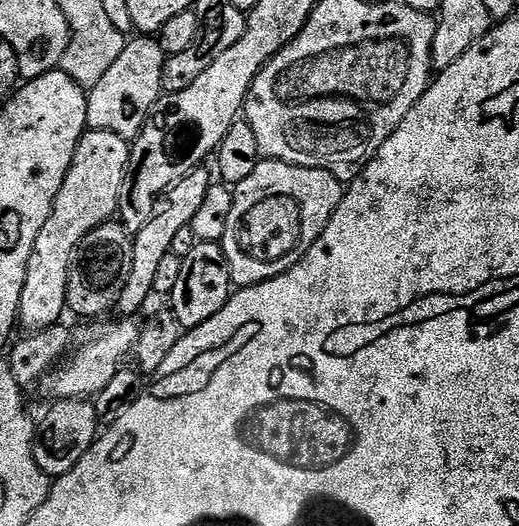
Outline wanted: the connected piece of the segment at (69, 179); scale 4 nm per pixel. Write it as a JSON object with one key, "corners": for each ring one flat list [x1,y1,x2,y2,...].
{"corners":[[86,130,73,153,73,161,65,173,65,181,53,201,53,209,49,213,49,221,41,225,41,233,37,233,37,241,33,245,33,253,29,257,29,269,25,273,25,289,21,289,21,305,19,306,19,318,17,320,24,332,44,331,47,327,54,327,59,319,68,310,67,282,69,281,69,269,71,258,81,241,94,227,100,227,102,223,114,220,119,209,119,194,121,185,125,181,127,162,131,152,131,143,121,138,117,133,108,131]]}

